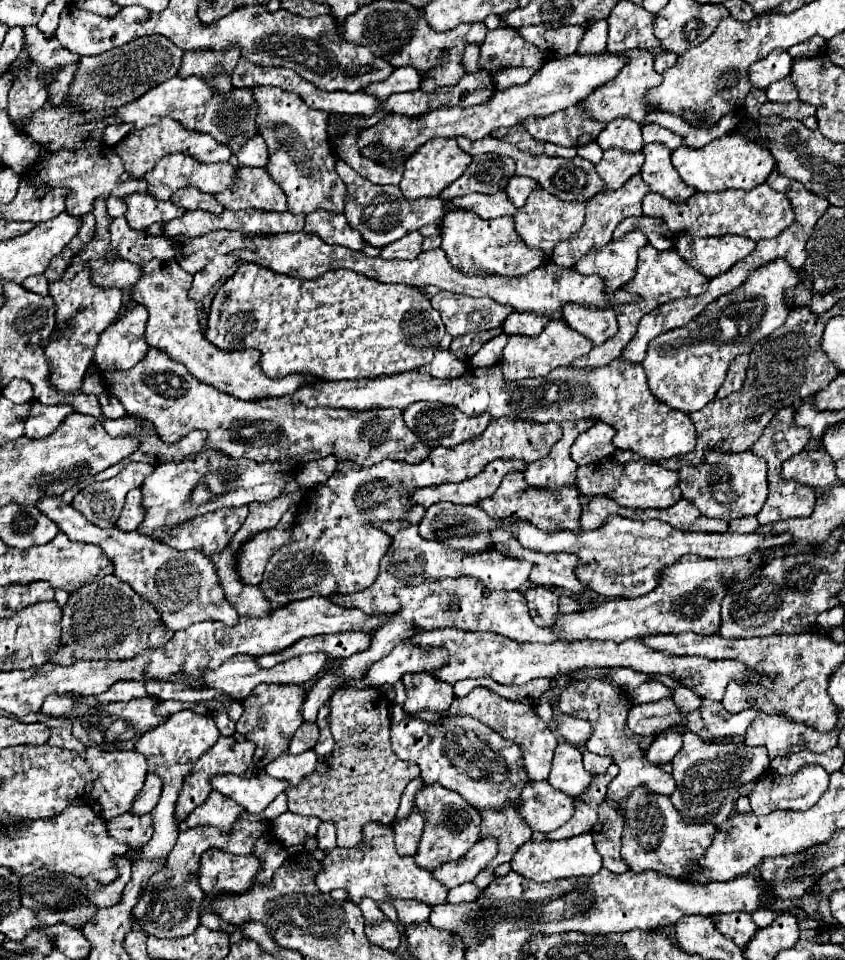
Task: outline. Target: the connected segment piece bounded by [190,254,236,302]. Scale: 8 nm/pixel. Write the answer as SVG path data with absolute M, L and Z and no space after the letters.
M216 256L216 260L210 260L200 272L194 274L194 282L190 288L190 298L194 302L202 302L202 298L210 292L210 288L222 278L222 274L236 262L236 256Z

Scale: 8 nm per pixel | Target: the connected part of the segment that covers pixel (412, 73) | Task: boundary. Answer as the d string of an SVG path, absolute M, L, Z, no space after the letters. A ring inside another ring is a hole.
M402 66L402 68L396 68L388 80L384 80L380 84L374 84L372 88L364 88L364 92L372 92L374 96L380 96L384 100L384 96L390 96L394 92L418 90L422 80L424 80L424 76L416 68Z

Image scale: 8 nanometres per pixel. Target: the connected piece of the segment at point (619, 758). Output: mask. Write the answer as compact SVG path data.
M604 678L578 680L574 686L566 686L562 690L562 694L558 696L558 706L560 706L560 710L564 714L570 714L574 718L584 718L584 720L588 720L592 724L594 734L592 734L592 738L586 744L586 748L590 752L604 754L604 756L610 756L610 758L616 760L616 766L620 768L620 772L618 772L618 776L608 786L606 802L618 814L624 816L626 800L634 792L634 788L640 788L642 786L642 788L646 788L652 794L664 794L664 796L670 796L674 792L674 778L668 772L664 772L660 766L648 764L642 758L640 746L624 734L626 716L628 716L628 710L632 706L632 702L628 700L628 696L620 688L616 688L614 684L610 684Z

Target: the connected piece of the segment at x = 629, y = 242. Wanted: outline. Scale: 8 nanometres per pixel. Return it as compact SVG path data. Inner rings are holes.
M630 232L618 242L608 242L600 252L582 256L574 270L578 274L598 274L608 280L608 288L620 288L628 284L636 272L638 250L648 244L644 232Z

